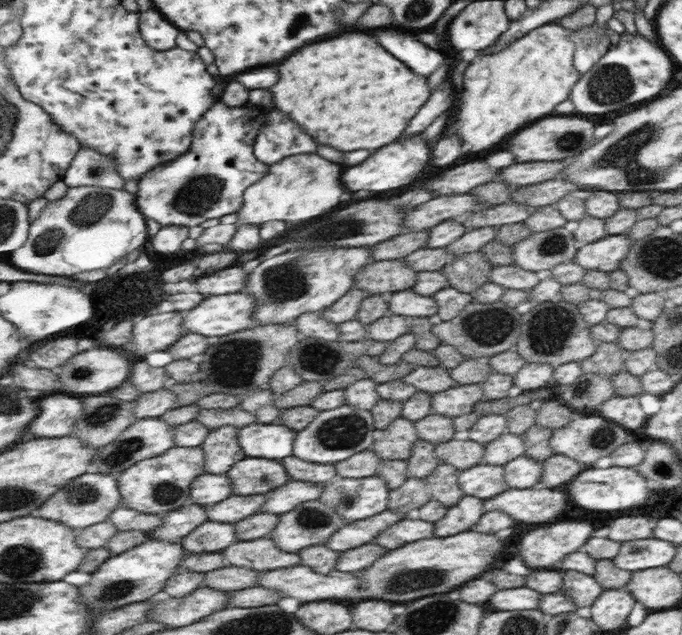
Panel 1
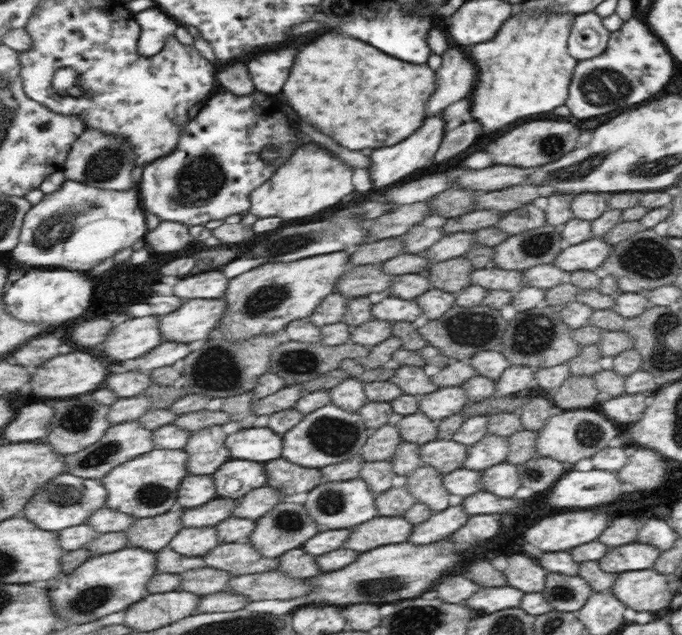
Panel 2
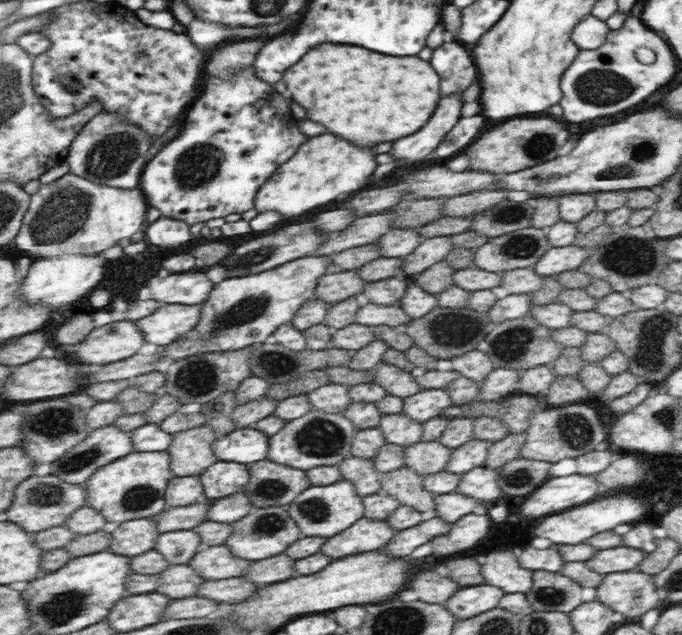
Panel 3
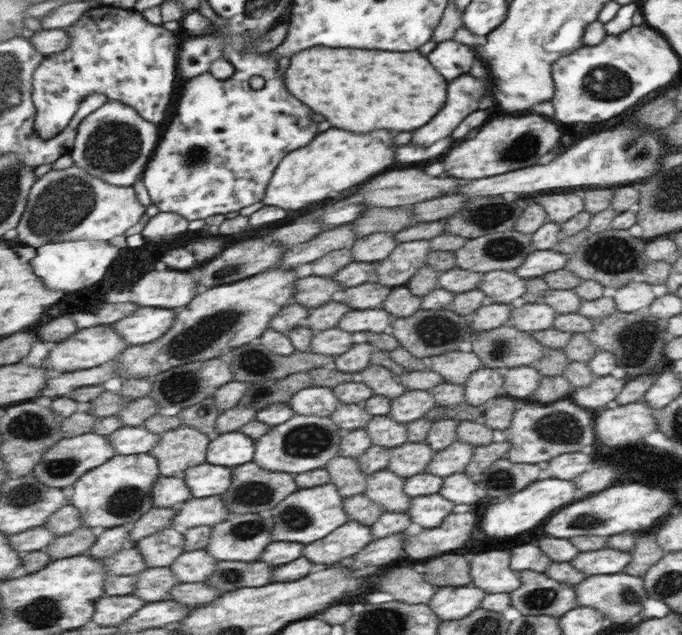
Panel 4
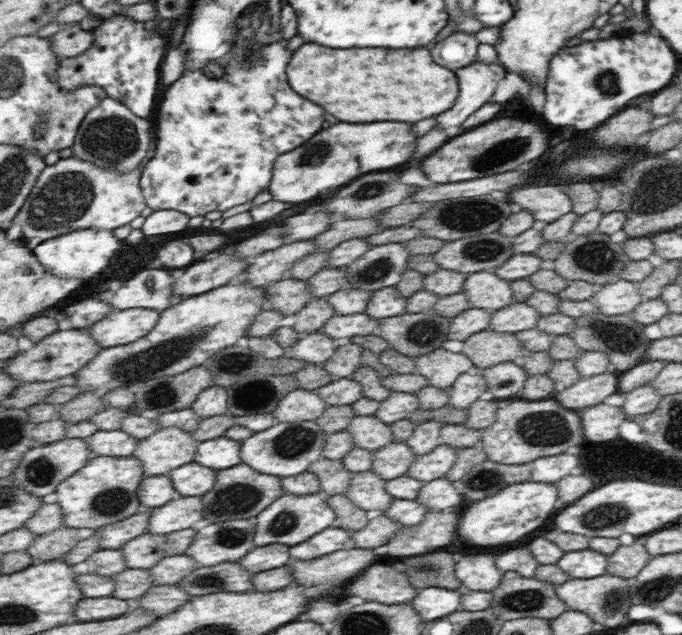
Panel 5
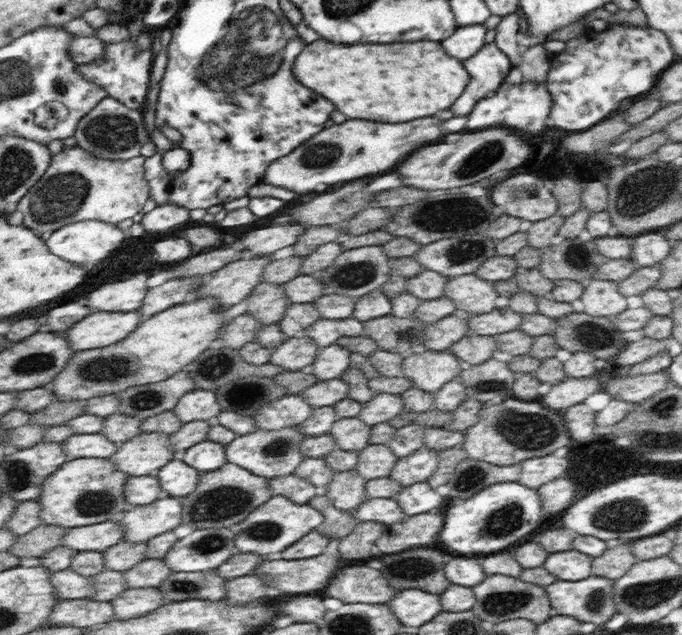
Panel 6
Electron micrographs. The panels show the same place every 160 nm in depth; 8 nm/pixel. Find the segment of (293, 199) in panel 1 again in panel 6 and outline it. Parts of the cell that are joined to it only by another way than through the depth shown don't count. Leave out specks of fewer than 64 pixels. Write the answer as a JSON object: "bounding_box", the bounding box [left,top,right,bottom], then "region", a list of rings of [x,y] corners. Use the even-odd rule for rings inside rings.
{"bounding_box":[265,116,443,194],"region":[[[431,116],[431,118],[423,118],[423,120],[415,120],[415,122],[407,122],[407,124],[385,124],[385,122],[371,122],[371,120],[347,120],[345,124],[337,124],[333,128],[327,128],[317,136],[308,140],[301,147],[296,148],[290,155],[277,159],[268,168],[265,176],[265,182],[289,188],[293,192],[299,194],[311,194],[311,192],[325,192],[325,184],[327,186],[335,186],[335,184],[345,184],[363,176],[371,176],[371,174],[379,174],[379,172],[387,172],[393,166],[397,167],[399,162],[403,162],[413,150],[437,140],[439,136],[443,136],[443,120]]]}

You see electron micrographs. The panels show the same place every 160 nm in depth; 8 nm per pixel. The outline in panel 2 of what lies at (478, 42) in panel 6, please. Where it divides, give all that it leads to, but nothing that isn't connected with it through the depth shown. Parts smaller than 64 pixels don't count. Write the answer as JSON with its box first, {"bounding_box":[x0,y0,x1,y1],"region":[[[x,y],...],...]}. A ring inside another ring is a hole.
{"bounding_box":[427,48,477,114],"region":[[[449,48],[443,54],[443,66],[439,70],[439,88],[427,106],[427,114],[439,114],[447,106],[467,98],[475,88],[477,68],[475,64],[459,50]]]}

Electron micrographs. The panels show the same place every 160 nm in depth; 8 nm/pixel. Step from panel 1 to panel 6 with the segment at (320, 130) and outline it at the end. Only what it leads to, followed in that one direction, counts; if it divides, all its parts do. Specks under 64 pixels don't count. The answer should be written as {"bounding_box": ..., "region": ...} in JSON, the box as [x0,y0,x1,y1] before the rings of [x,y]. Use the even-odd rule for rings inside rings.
{"bounding_box":[295,40,471,124],"region":[[[317,40],[315,44],[309,44],[295,62],[295,76],[335,102],[343,114],[363,120],[391,120],[391,124],[433,116],[451,108],[471,80],[471,73],[461,60],[447,56],[439,42],[429,40],[385,46],[345,46]]]}

